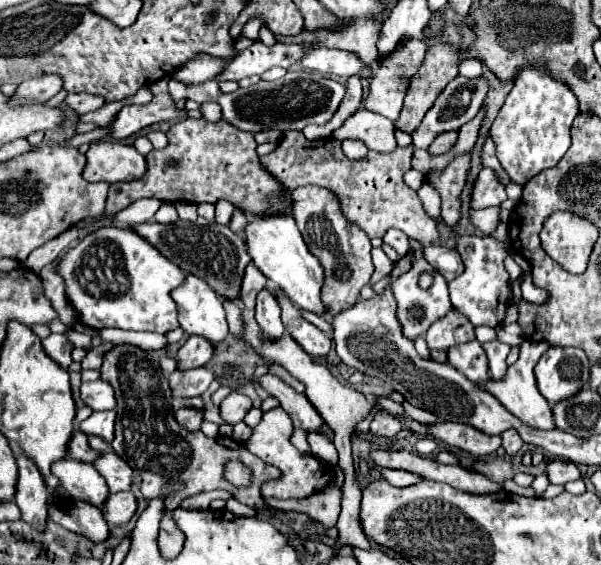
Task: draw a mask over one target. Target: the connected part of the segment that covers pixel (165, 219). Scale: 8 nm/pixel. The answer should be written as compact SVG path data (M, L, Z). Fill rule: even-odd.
M162 204L160 206L160 210L156 212L156 216L154 216L154 220L156 222L160 222L160 224L172 224L172 222L176 222L178 220L178 214L176 214L176 208L174 208L174 204Z

